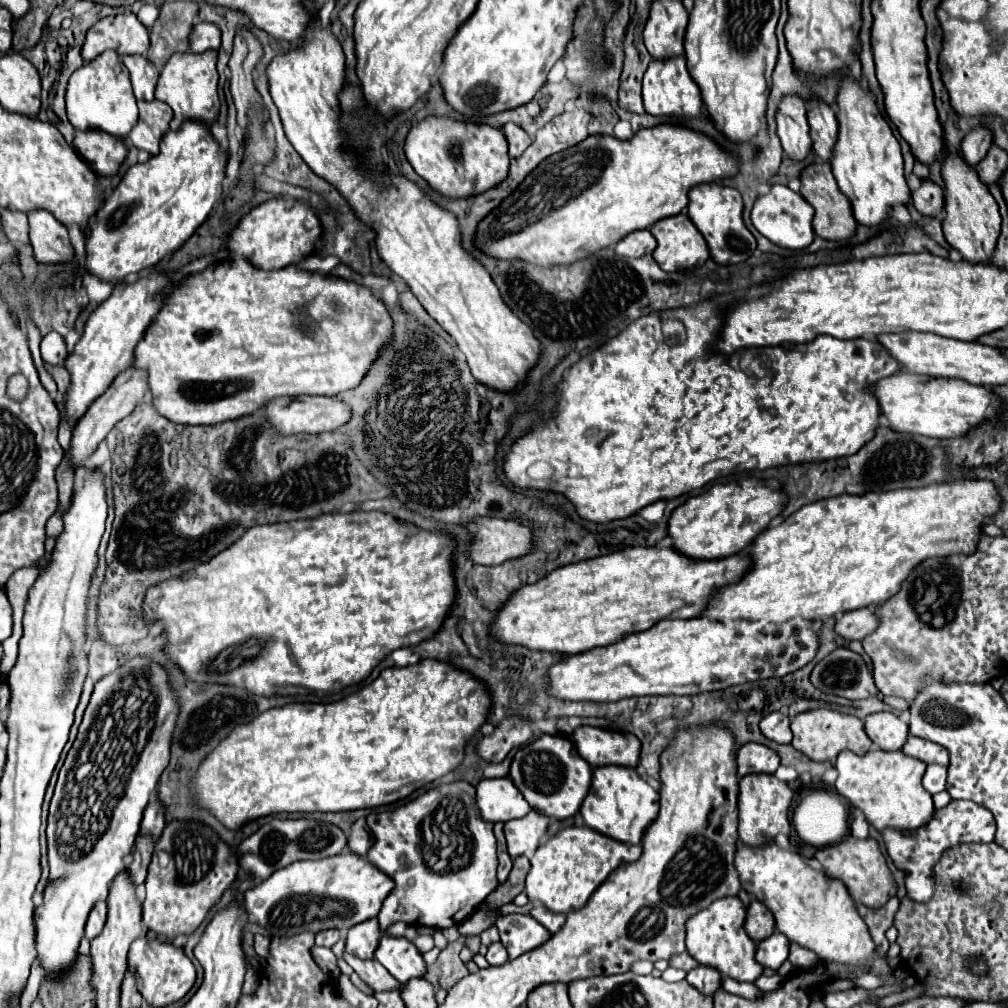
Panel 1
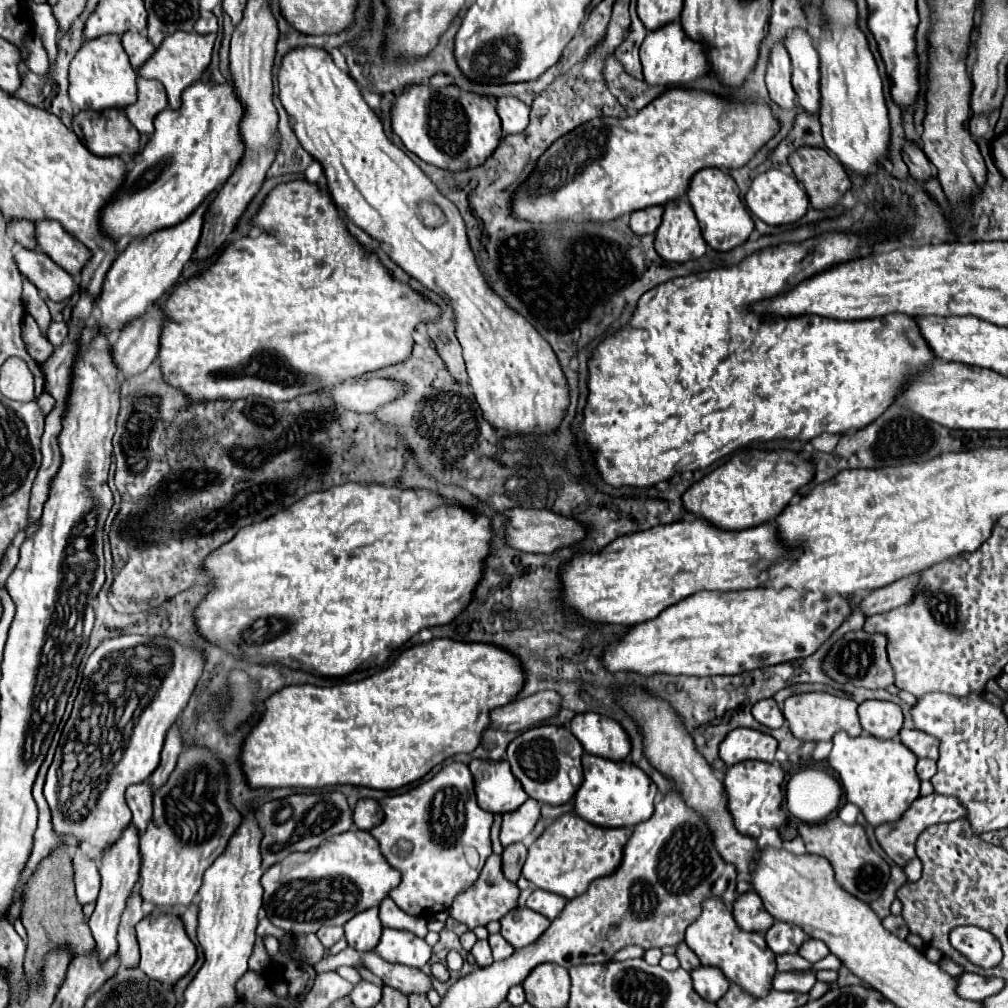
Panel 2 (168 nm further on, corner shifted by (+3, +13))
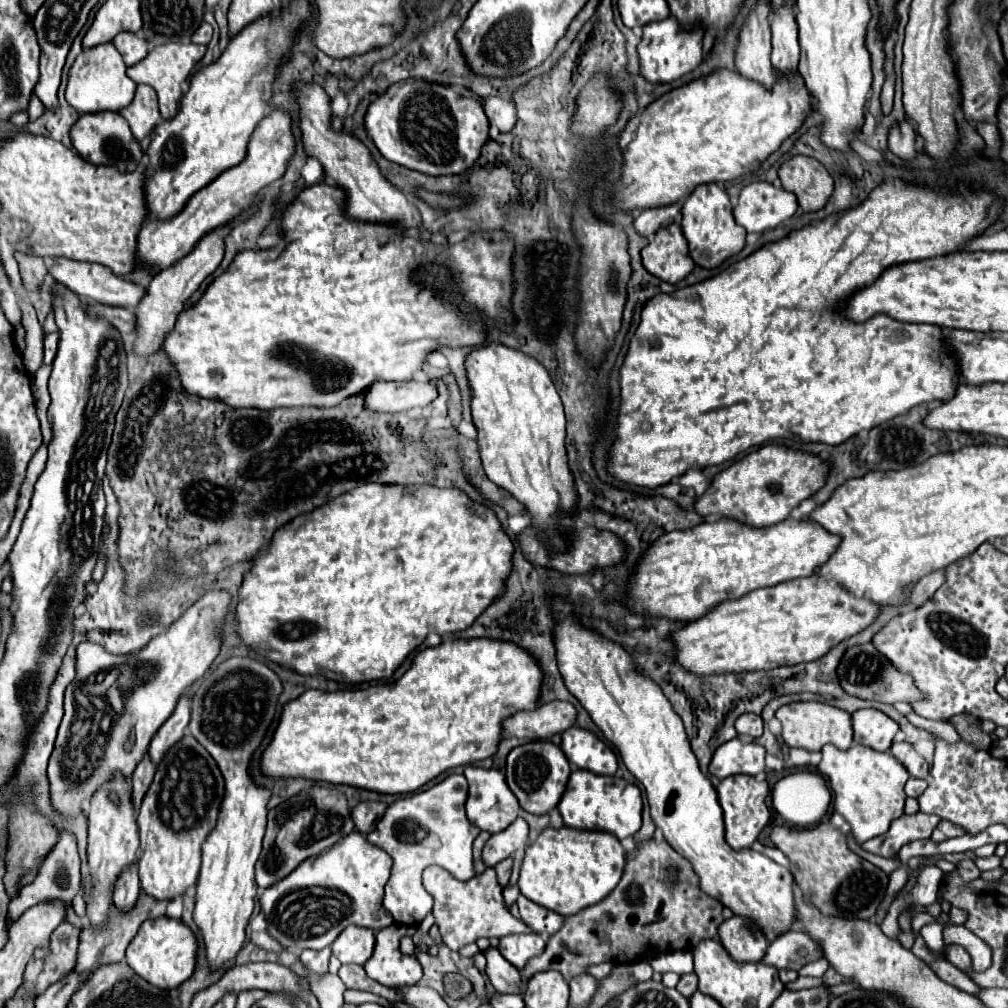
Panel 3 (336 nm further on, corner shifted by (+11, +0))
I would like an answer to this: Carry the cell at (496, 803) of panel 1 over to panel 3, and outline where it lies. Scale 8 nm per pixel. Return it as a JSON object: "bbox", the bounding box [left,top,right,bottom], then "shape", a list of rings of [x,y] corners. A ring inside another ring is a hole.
{"bbox":[465,766,519,834],"shape":[[[467,766],[465,778],[469,782],[469,798],[467,798],[467,818],[477,828],[495,834],[505,830],[517,816],[519,816],[519,804],[513,800],[513,792],[509,792],[509,786],[505,784],[505,776],[499,770],[485,770],[479,766]]]}

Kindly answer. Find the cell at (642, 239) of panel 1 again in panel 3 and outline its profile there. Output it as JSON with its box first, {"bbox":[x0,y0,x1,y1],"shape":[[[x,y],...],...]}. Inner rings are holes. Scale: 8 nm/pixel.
{"bbox":[635,202,681,238],"shape":[[[681,202],[661,206],[661,208],[647,208],[647,210],[641,210],[641,214],[637,216],[635,228],[641,236],[653,238],[659,226],[667,226],[669,222],[675,222],[679,214],[681,214]]]}

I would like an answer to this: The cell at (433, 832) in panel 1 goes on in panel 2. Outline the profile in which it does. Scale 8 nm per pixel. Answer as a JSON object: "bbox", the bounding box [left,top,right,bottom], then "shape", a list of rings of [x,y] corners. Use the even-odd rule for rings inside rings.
{"bbox":[371,763,493,917],"shape":[[[451,763],[445,765],[435,777],[431,777],[429,781],[423,781],[421,785],[409,789],[407,793],[401,795],[391,795],[379,801],[381,811],[385,813],[383,821],[371,829],[371,835],[377,839],[383,857],[401,871],[401,883],[389,891],[389,897],[409,915],[417,915],[417,917],[427,917],[433,913],[441,913],[447,911],[449,905],[453,903],[453,899],[469,889],[481,875],[481,869],[487,861],[487,857],[493,853],[491,849],[491,837],[489,837],[489,829],[493,825],[493,815],[483,811],[477,805],[475,799],[475,791],[473,791],[473,777],[471,771],[465,763]],[[399,839],[407,839],[413,843],[413,851],[407,859],[399,859],[391,853],[391,847],[395,845],[395,841]]]}

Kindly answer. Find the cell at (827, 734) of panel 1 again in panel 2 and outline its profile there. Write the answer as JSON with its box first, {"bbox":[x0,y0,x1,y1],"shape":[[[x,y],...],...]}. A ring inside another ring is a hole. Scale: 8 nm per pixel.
{"bbox":[783,693,863,741],"shape":[[[799,693],[791,695],[783,703],[783,715],[789,721],[791,733],[801,741],[831,741],[837,731],[847,731],[851,737],[859,737],[863,727],[857,715],[857,703],[847,697],[835,697],[831,693]]]}

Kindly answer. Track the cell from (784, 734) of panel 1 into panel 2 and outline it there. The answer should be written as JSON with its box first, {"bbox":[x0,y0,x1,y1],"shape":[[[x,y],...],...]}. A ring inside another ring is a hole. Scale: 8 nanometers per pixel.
{"bbox":[753,699,785,729],"shape":[[[765,699],[765,701],[755,703],[755,705],[753,705],[753,717],[755,717],[761,725],[765,725],[765,727],[769,727],[769,729],[779,729],[779,727],[783,727],[783,723],[785,723],[785,717],[783,717],[779,705],[775,703],[775,699]]]}

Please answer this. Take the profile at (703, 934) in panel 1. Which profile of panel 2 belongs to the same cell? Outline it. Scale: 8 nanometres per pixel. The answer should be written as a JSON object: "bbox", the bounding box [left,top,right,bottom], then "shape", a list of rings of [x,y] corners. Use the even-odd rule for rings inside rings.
{"bbox":[685,897,775,997],"shape":[[[709,897],[703,901],[701,915],[691,923],[685,933],[685,943],[695,951],[703,965],[719,967],[729,981],[741,985],[749,995],[759,997],[771,991],[771,979],[775,973],[773,951],[765,947],[765,939],[759,933],[739,929],[731,909],[719,897]]]}

